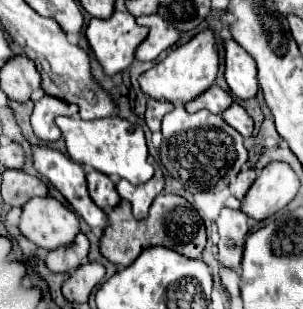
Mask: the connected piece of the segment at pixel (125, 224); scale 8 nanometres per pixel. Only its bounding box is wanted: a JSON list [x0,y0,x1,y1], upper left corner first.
[100,193,206,267]

